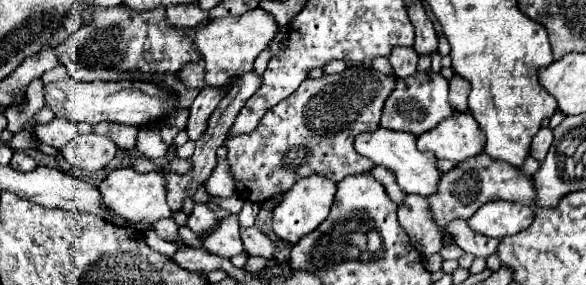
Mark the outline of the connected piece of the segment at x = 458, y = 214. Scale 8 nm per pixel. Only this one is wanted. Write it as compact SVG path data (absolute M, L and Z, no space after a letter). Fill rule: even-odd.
M480 154L474 156L472 160L464 160L458 164L458 168L442 174L440 178L440 188L436 192L436 196L430 196L430 206L432 206L432 214L436 218L436 222L440 224L443 235L444 246L454 245L450 234L446 232L446 222L454 220L454 218L470 218L474 216L474 212L484 206L486 202L492 200L510 200L510 202L522 202L522 204L530 204L534 200L534 184L528 176L524 176L516 166L504 164L500 160L492 160L488 158L488 154Z

